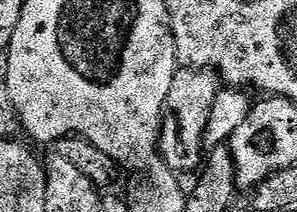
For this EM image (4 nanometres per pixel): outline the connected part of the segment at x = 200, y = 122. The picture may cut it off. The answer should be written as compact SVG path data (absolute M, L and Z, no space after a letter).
M181 67L170 82L170 94L164 103L164 118L160 121L160 158L173 173L192 172L201 167L206 156L204 135L210 122L216 96L222 91L222 81L215 72Z

